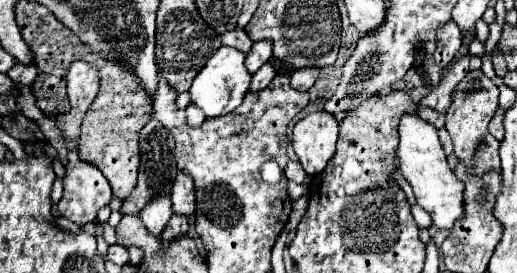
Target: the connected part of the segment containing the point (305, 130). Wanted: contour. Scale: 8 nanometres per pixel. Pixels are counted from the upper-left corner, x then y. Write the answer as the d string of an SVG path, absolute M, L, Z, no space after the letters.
M327 111L309 113L295 123L291 143L299 157L299 163L307 173L317 175L319 171L323 171L323 167L335 153L337 135L339 123Z

